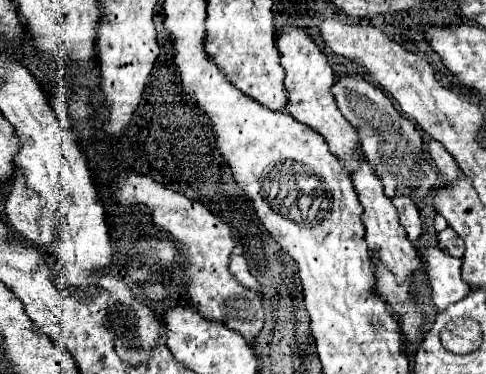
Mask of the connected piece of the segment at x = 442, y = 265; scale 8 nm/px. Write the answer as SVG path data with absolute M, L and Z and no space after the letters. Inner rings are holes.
M426 247L422 253L426 257L428 277L432 281L432 301L440 311L458 303L470 293L468 283L462 279L462 259L452 257L436 247Z

